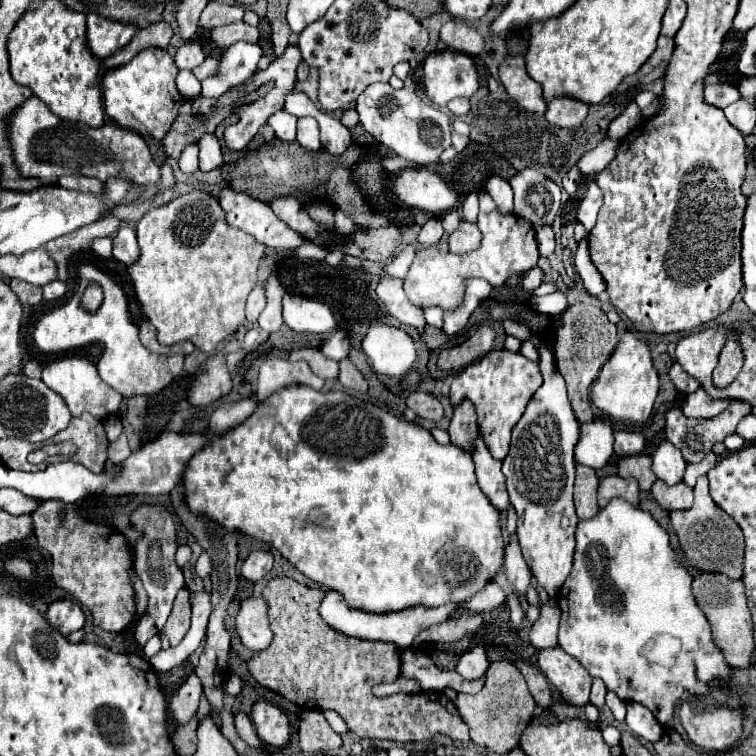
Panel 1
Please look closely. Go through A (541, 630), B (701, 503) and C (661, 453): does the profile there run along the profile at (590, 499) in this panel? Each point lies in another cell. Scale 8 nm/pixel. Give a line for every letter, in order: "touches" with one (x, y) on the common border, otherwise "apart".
A: apart
B: apart
C: apart

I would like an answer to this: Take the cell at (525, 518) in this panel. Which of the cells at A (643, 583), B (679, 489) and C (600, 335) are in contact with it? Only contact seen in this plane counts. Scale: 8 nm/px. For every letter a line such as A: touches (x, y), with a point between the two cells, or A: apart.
A: touches (572, 560)
B: apart
C: touches (565, 383)

